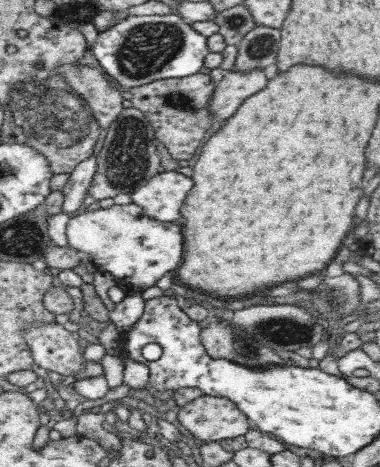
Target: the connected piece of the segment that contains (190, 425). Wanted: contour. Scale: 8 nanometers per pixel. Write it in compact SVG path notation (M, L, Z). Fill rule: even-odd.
M205 394L183 405L178 420L196 439L208 442L233 439L250 430L248 417L237 404Z

